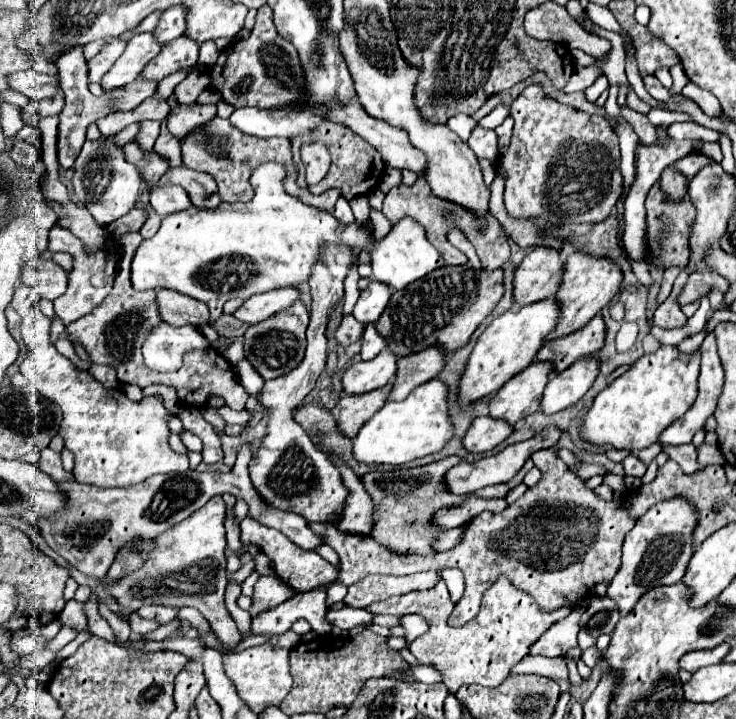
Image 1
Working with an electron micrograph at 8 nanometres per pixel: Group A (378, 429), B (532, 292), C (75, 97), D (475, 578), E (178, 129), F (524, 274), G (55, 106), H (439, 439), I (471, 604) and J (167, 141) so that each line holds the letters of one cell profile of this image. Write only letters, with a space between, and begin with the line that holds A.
A H
B F
C
D I
E
G
J

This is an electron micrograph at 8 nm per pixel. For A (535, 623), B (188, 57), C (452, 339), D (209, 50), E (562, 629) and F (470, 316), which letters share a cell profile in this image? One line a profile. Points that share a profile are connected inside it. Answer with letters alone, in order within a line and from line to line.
A
B
C F
D
E

